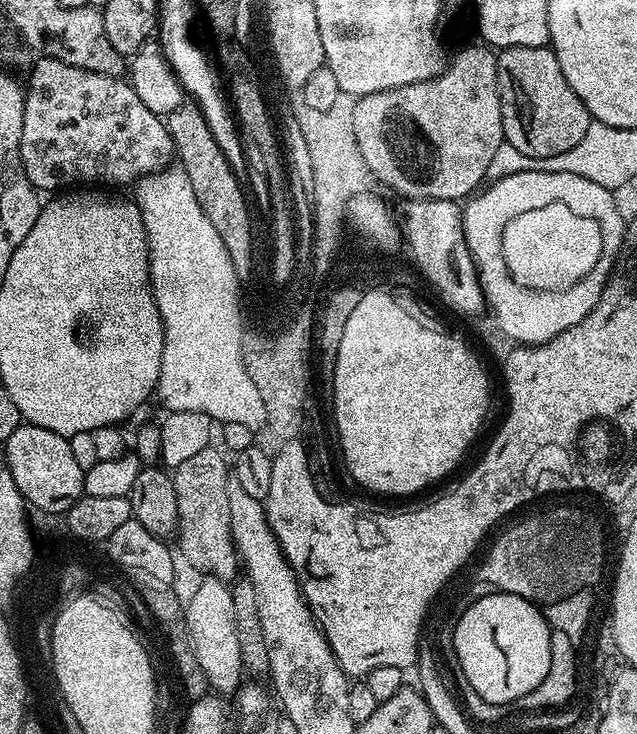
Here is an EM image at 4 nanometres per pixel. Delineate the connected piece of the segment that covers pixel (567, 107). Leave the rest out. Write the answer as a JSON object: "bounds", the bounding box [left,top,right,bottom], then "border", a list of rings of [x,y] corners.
{"bounds":[496,47,593,158],"border":[[[551,47],[501,48],[496,58],[496,74],[504,138],[515,149],[534,158],[550,158],[582,142],[593,119],[582,98],[570,90],[570,82],[566,82],[566,74],[562,74],[562,66],[558,66]]]}

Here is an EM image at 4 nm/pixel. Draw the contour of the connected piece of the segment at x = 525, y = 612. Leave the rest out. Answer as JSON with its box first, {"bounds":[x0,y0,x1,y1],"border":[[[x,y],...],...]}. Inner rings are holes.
{"bounds":[453,592,551,705],"border":[[[509,592],[480,597],[457,622],[453,649],[470,686],[492,704],[506,705],[530,694],[547,676],[551,654],[550,627],[543,611],[526,598]]]}

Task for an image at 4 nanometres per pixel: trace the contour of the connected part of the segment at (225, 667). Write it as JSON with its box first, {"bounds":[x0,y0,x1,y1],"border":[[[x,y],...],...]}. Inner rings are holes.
{"bounds":[183,578,245,693],"border":[[[215,578],[201,580],[204,581],[193,590],[188,606],[183,609],[187,637],[194,657],[205,675],[207,687],[224,693],[232,687],[235,689],[241,683],[240,676],[245,675],[242,654],[238,648],[237,631],[234,630],[234,598],[231,587],[225,581]]]}

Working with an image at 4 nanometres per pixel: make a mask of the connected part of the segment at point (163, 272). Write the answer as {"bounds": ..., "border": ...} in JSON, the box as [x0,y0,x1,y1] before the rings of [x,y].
{"bounds":[134,166,266,426],"border":[[[169,166],[152,176],[144,176],[137,180],[134,191],[136,191],[134,203],[140,207],[142,222],[148,239],[148,278],[152,286],[152,296],[156,299],[156,305],[164,323],[164,349],[162,350],[158,397],[160,396],[161,402],[168,407],[166,409],[169,413],[197,411],[199,414],[208,415],[213,422],[219,422],[220,424],[240,420],[240,424],[246,426],[244,420],[252,420],[252,416],[259,416],[263,422],[266,418],[266,406],[262,406],[262,394],[256,396],[256,388],[252,388],[253,380],[248,380],[244,355],[242,354],[242,342],[246,331],[246,325],[240,321],[240,284],[242,284],[242,280],[234,270],[234,262],[230,262],[230,254],[226,250],[226,246],[222,246],[222,238],[218,238],[218,230],[214,230],[210,218],[206,218],[202,206],[198,206],[198,198],[194,198],[194,186],[190,186],[190,178],[186,178],[183,168]]]}

